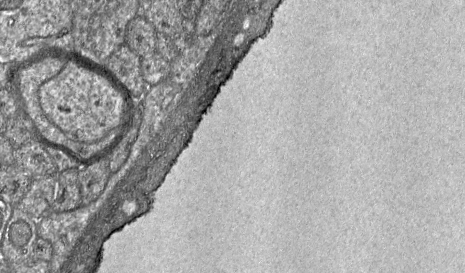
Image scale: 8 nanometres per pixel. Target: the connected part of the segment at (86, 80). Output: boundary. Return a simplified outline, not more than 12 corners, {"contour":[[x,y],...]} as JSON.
{"contour":[[69,60],[39,102],[65,134],[94,141],[118,123],[123,97]]}

